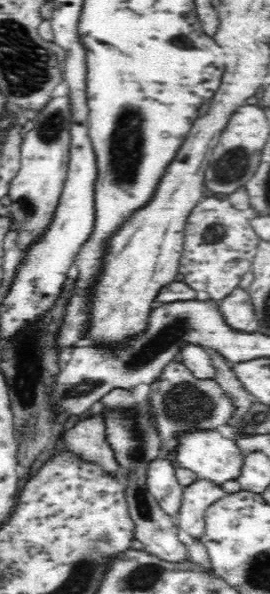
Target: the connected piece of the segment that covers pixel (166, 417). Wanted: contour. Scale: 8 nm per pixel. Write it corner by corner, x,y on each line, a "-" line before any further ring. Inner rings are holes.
175,360
169,361
161,371
161,375
151,381
151,391
147,397
147,407
151,410
151,425
155,426
159,435
159,449
168,453
178,449
183,435
194,434
195,431
215,431
217,427
223,430
228,428
228,423
237,411
237,403
227,395
227,392
214,379
197,379
186,365

